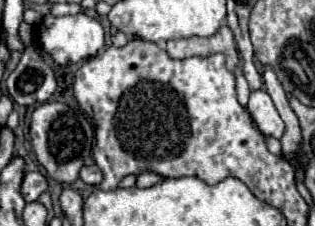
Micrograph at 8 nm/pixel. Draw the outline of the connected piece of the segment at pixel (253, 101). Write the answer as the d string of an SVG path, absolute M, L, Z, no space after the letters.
M265 89L251 93L249 113L257 121L257 127L263 135L281 139L281 135L285 133L285 123L281 123L281 117L277 115L277 109L273 107L273 101L269 99L269 93Z

